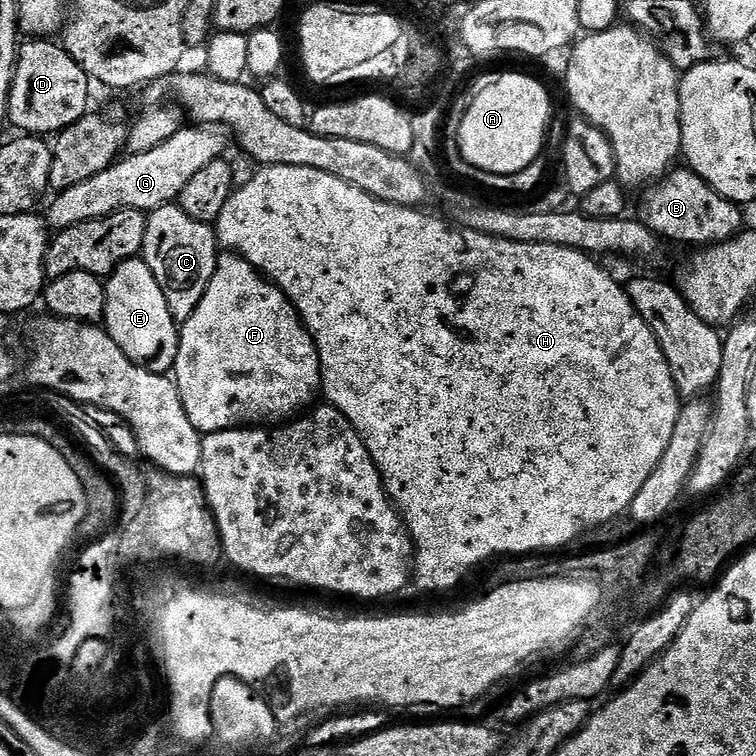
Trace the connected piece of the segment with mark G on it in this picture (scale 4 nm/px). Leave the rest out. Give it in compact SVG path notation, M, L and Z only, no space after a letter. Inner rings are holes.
M185 126L178 134L174 134L174 138L162 142L162 146L154 146L154 150L146 150L146 154L125 155L106 170L102 170L102 174L94 174L86 178L86 182L78 182L74 186L63 189L57 195L60 197L48 208L47 223L53 229L63 230L87 220L97 220L108 216L111 212L120 212L123 208L151 210L179 201L182 186L186 186L186 182L190 182L190 178L194 178L198 170L210 166L210 162L221 159L225 155L224 147L228 144L227 139L229 140L229 137L223 131L212 126Z

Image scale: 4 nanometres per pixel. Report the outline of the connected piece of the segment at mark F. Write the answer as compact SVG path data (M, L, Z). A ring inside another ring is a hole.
M225 251L218 258L214 278L210 278L210 286L206 286L206 294L202 294L202 302L198 302L198 310L194 310L179 329L174 379L182 406L201 434L245 426L276 426L295 417L303 404L311 405L311 400L321 395L320 355L316 339L308 333L300 313L284 291L246 262L246 258L234 252Z

